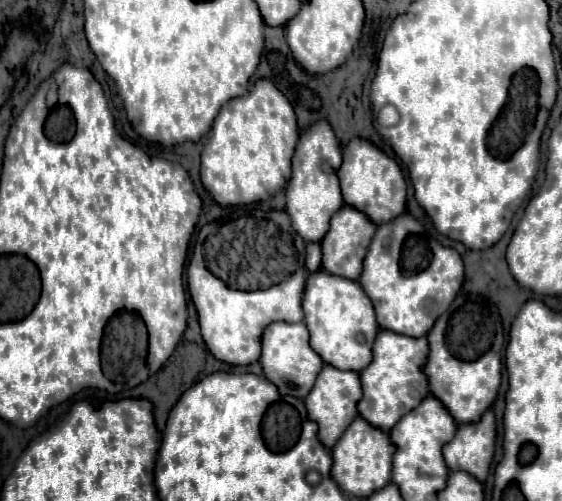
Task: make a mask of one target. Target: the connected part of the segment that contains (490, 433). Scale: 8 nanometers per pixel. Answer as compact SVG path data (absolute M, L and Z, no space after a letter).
M485 411L479 423L461 425L457 429L453 441L449 441L443 447L443 459L451 471L465 471L471 477L475 477L479 483L483 483L489 473L493 451L495 451L495 415L493 415L493 411Z

